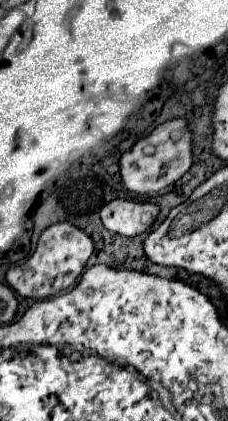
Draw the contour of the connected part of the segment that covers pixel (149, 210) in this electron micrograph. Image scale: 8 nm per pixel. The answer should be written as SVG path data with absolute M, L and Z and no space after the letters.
M112 200L100 210L102 224L120 236L136 236L150 228L158 216L158 206L150 202Z

